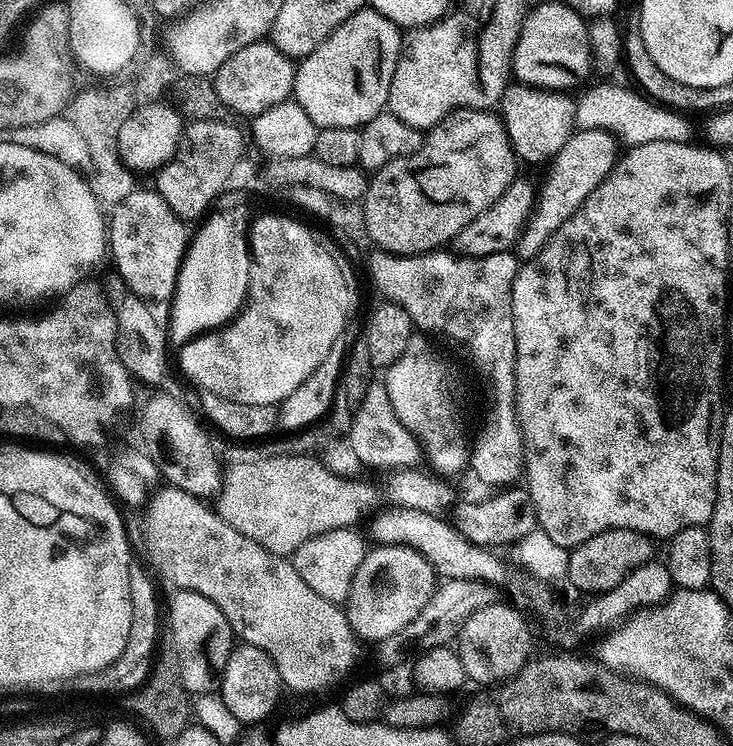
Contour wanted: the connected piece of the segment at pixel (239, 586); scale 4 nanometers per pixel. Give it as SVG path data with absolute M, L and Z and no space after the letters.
M157 487L155 491L151 493L150 499L146 504L148 513L144 516L144 524L148 527L148 552L152 555L152 560L156 563L157 570L173 584L173 589L181 592L202 594L202 598L210 598L210 602L214 602L214 606L218 606L218 610L222 610L222 614L226 614L226 622L230 622L233 633L235 633L243 643L249 644L250 646L258 646L258 650L262 650L272 659L280 675L280 683L287 691L289 688L292 692L312 692L314 690L320 690L326 684L330 684L338 679L339 676L351 666L352 659L359 654L359 646L361 647L358 643L358 637L354 634L354 630L348 621L347 611L345 611L341 605L335 604L334 602L326 602L326 598L314 594L314 590L310 590L310 586L306 586L306 582L302 582L301 576L298 575L298 570L294 570L294 566L289 557L274 554L270 550L258 546L258 542L250 542L250 538L246 538L246 534L238 534L238 530L234 530L234 526L230 526L230 522L226 522L216 513L215 507L208 505L207 508L207 506L204 505L207 503L205 503L201 497L192 496L190 493L187 493L186 490L176 487L163 487L164 488Z

